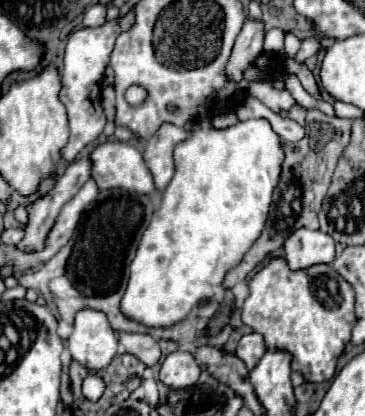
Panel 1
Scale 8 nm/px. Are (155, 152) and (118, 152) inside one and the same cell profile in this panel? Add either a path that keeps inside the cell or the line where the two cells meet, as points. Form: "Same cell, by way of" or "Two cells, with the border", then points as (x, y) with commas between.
Two cells, with the border (142, 149), (144, 161), (146, 162), (148, 169), (152, 172), (156, 187), (162, 193)

